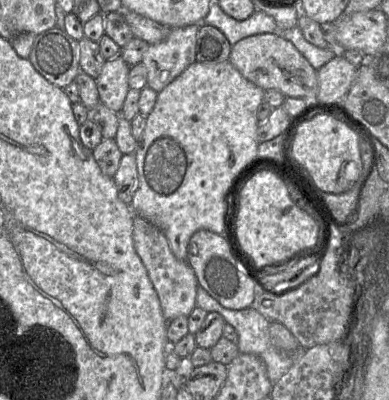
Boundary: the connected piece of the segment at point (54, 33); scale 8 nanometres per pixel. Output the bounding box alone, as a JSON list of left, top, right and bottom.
[28,26,80,89]

